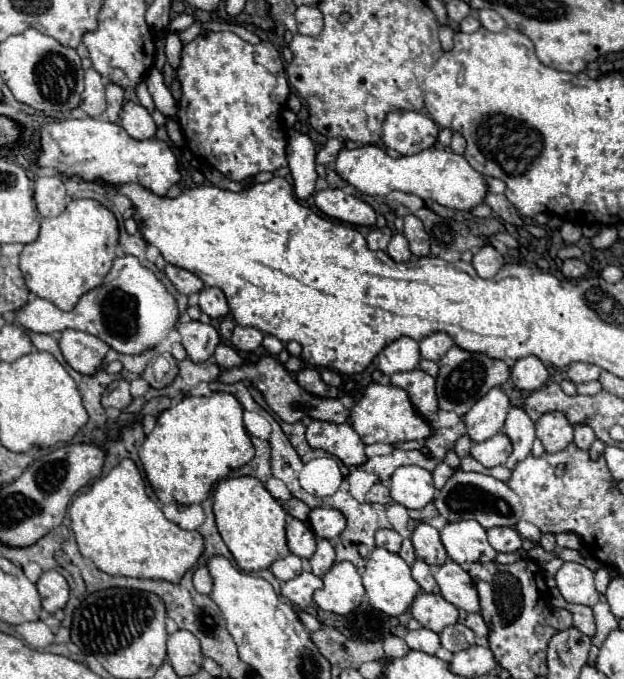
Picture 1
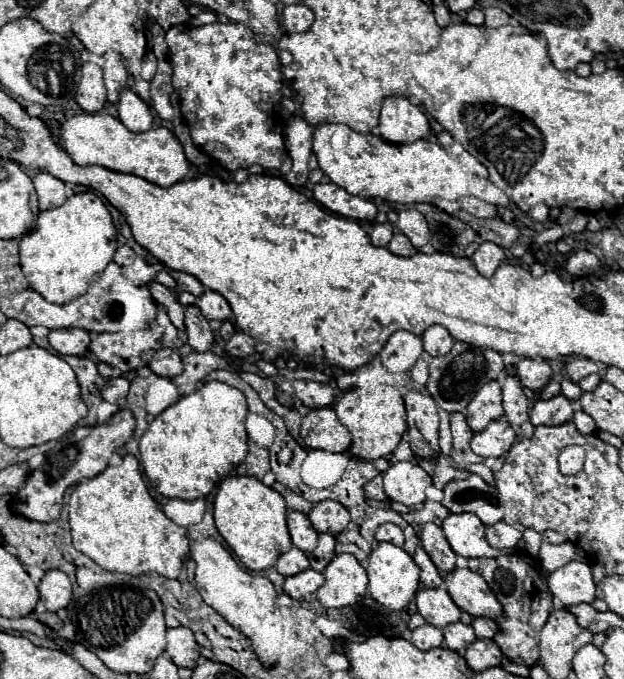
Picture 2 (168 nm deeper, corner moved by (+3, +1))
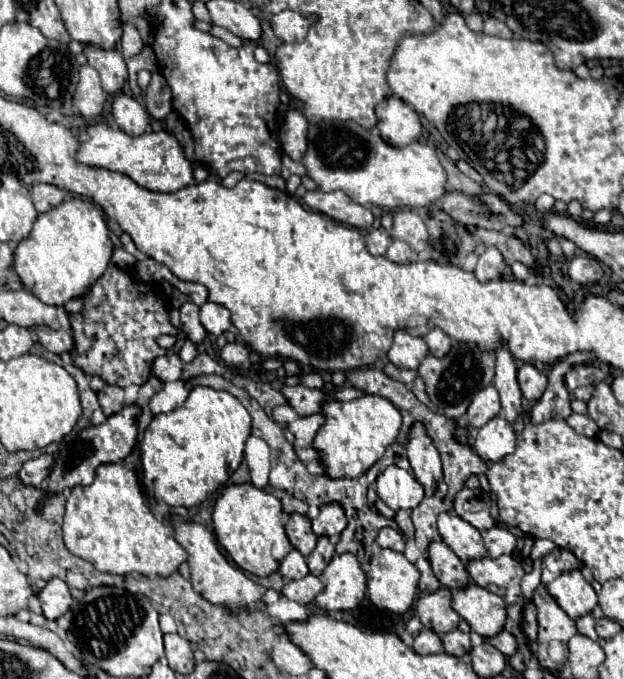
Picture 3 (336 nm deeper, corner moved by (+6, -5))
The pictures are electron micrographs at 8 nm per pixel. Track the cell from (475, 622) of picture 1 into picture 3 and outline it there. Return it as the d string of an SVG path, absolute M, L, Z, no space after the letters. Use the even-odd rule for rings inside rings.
M500 632L498 636L494 636L494 638L488 638L486 642L490 642L494 648L498 648L506 658L510 658L514 652L516 652L516 648L518 648L518 642L516 642L516 638L510 634L510 632Z

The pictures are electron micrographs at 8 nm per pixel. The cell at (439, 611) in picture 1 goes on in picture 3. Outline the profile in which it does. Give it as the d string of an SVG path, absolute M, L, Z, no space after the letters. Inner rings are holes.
M438 588L432 594L422 594L416 602L416 612L422 624L432 628L436 634L450 632L460 622L460 616L452 608L452 594L448 588Z

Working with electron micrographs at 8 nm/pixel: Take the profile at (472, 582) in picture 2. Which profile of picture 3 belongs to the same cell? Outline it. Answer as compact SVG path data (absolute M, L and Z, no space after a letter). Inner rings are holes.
M470 584L458 590L452 598L452 608L470 624L470 628L484 636L498 636L506 624L506 604L500 596Z

